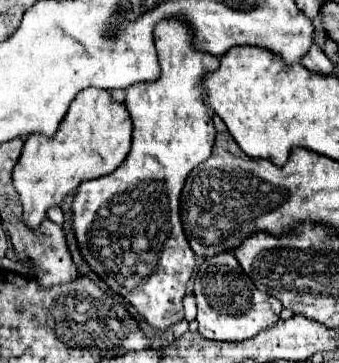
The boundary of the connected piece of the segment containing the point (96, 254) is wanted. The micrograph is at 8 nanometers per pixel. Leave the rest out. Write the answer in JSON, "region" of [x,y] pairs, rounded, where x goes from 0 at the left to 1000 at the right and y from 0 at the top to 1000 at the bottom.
{"region":[[[522,44],[469,55],[451,83],[475,209],[463,226],[404,226],[375,242],[369,298],[392,331],[392,397],[369,446],[327,479],[251,496],[215,551],[215,628],[251,722],[375,832],[386,832],[410,865],[463,904],[493,904],[540,876],[540,815],[552,771],[575,733],[575,700],[552,672],[552,656],[528,606],[528,540],[552,479],[622,430],[622,408],[640,375],[628,347],[628,303],[599,281],[593,215],[646,187],[646,160],[569,132],[563,72]]]}

